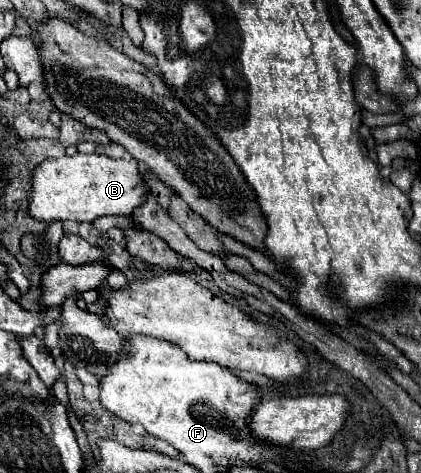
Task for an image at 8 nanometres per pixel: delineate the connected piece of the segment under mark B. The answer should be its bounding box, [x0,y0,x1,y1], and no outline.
[29,153,149,223]

